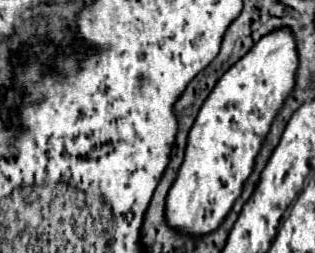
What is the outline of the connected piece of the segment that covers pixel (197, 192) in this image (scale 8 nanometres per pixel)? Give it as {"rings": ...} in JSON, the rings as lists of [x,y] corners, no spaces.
{"rings":[[[279,29],[263,37],[217,81],[189,131],[183,165],[167,195],[165,217],[171,227],[205,235],[223,223],[253,171],[271,121],[293,89],[297,65],[295,39],[289,29]]]}

